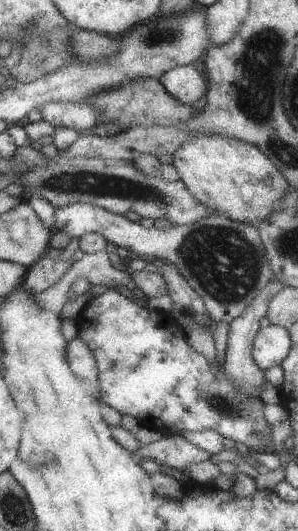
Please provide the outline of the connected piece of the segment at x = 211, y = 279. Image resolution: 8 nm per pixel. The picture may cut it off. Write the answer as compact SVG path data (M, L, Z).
M86 203L67 204L55 206L52 230L63 232L69 238L97 232L107 243L129 248L133 255L147 255L149 260L159 259L165 264L173 264L189 287L197 292L212 322L221 320L230 324L271 279L256 227L220 214L203 216L189 226L143 228L127 220L124 214L117 215Z

